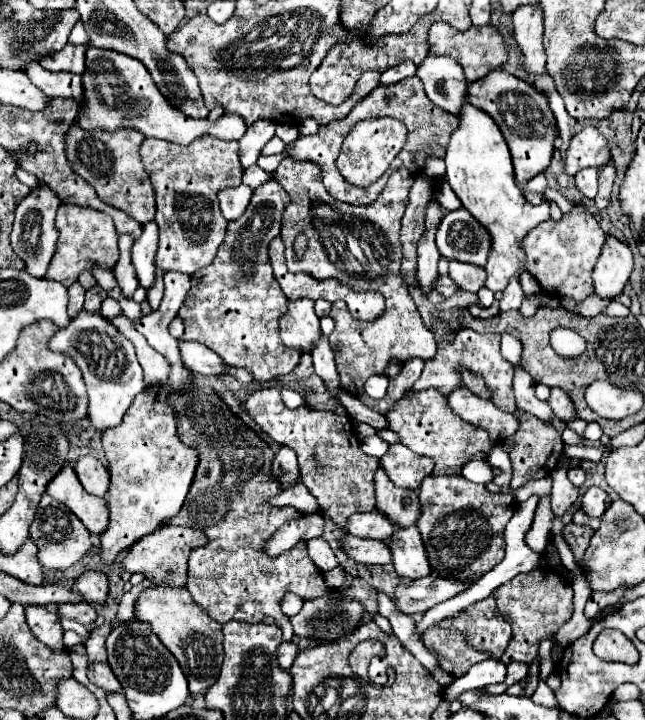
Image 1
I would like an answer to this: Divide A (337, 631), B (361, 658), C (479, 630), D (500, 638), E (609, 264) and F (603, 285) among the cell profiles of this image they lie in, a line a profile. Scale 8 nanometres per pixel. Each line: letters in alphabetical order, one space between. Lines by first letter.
A
B
C D
E F

